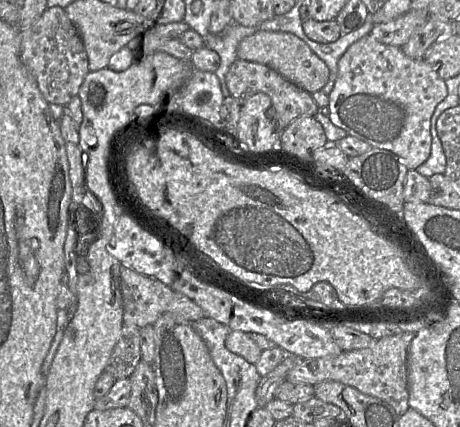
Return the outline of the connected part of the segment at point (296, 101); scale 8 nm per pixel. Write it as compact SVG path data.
M237 59L226 74L226 85L230 95L242 105L248 98L256 93L267 94L275 109L278 125L283 131L294 119L300 116L315 116L319 107L312 98L312 94L286 80L272 68L245 60Z

